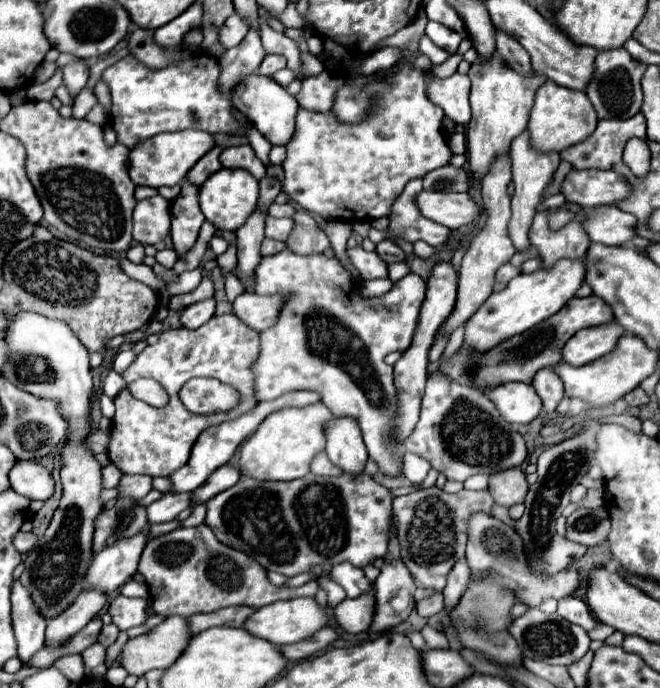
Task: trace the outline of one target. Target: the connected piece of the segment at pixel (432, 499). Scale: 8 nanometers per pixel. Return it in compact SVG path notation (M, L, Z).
M439 487L419 489L415 493L393 499L393 515L399 527L397 537L401 543L401 557L407 569L411 571L417 587L433 589L433 591L443 589L451 565L455 565L459 557L465 557L467 517L477 511L489 513L493 503L495 501L487 489L481 491L461 489L459 493L449 495Z

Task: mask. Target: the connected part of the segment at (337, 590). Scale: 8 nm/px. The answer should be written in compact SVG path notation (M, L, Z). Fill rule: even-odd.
M322 577L318 580L318 582L322 582L319 583L319 585L325 589L328 597L327 604L331 608L334 608L337 604L346 598L345 590L334 581L331 581L331 579Z

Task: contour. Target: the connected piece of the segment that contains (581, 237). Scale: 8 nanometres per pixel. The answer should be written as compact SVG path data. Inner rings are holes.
M547 211L535 215L529 229L529 241L539 251L545 269L553 267L559 259L583 259L591 245L591 239L583 233L579 221L573 221L559 231L551 231L547 225Z

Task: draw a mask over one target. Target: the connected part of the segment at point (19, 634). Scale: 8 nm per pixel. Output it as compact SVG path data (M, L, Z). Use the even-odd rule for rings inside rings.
M19 579L11 587L13 605L13 629L19 645L19 659L27 663L33 653L45 645L45 625L47 619L39 613L39 607L31 599L31 593L21 585Z

